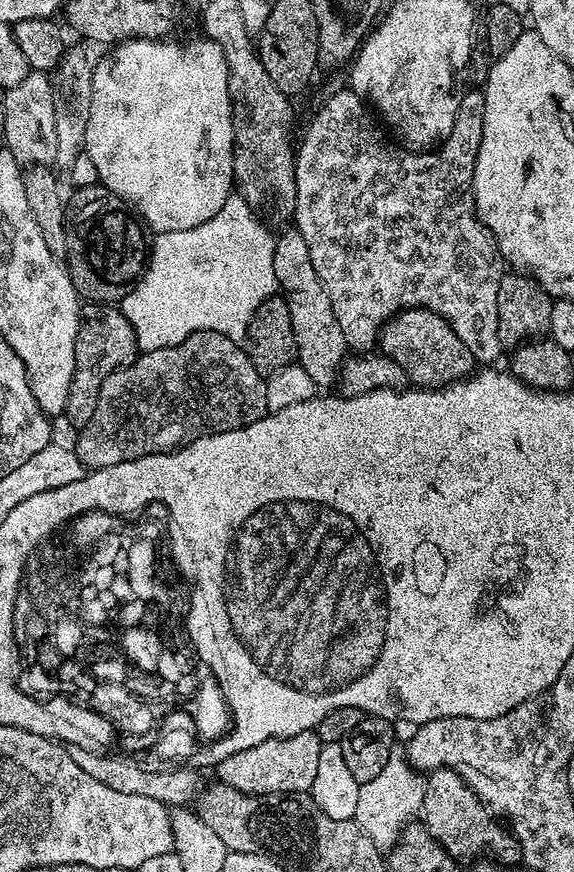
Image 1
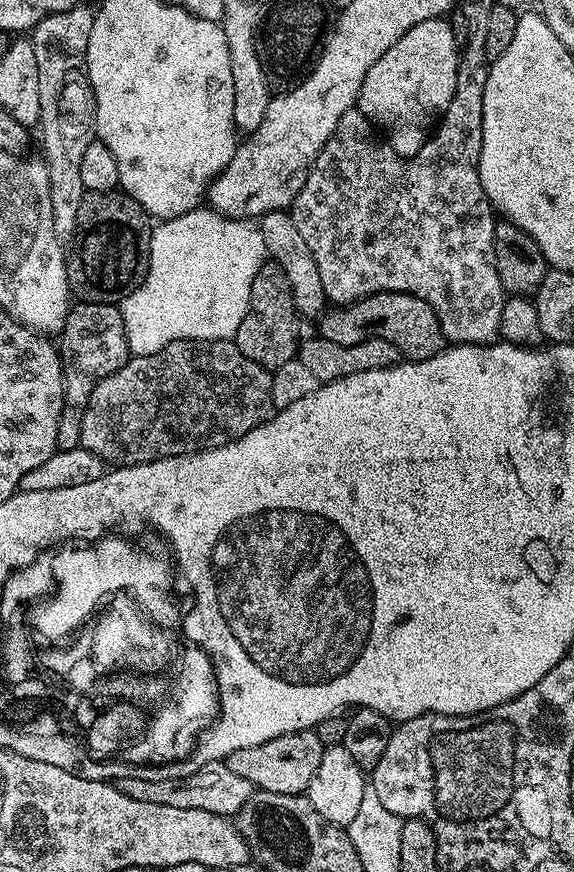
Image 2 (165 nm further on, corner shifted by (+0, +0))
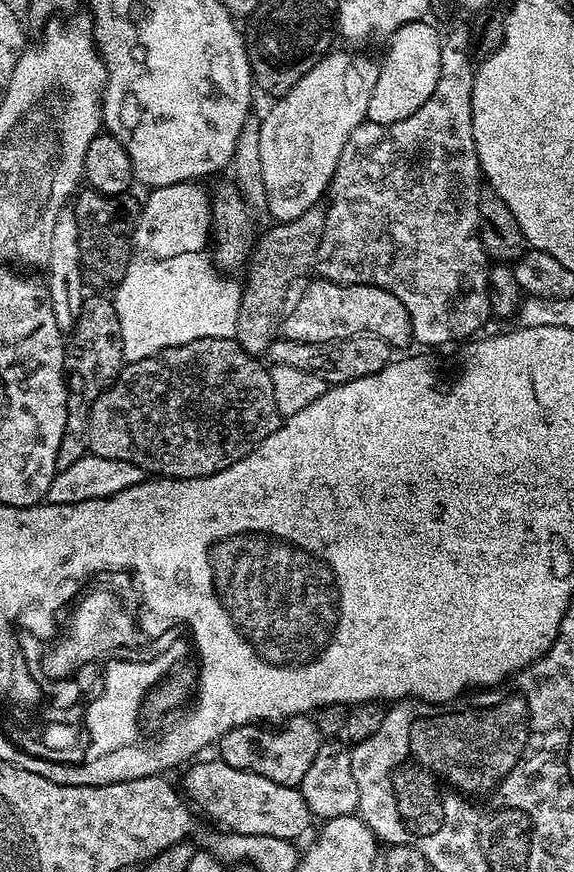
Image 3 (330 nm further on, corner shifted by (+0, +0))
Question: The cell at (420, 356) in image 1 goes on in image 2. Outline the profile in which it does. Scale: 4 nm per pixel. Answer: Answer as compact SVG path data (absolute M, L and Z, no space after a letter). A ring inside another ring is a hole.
M379 292L356 300L352 304L332 306L319 317L319 339L338 342L338 346L354 346L366 342L369 336L377 336L390 346L398 346L401 357L409 361L425 360L444 351L446 341L442 334L440 318L423 296L411 296L405 292Z

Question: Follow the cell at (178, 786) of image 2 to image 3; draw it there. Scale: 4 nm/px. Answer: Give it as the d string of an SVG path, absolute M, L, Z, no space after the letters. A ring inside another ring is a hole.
M219 758L203 760L187 769L182 792L197 809L200 807L210 819L217 820L221 829L238 834L266 834L270 838L296 842L307 830L308 823L313 823L314 817L299 787L282 786L270 782L270 778L234 770L234 766L226 766L226 762Z

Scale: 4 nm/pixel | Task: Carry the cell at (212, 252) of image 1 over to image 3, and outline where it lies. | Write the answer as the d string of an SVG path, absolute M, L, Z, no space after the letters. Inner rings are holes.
M204 252L178 254L174 258L161 260L145 259L145 264L133 263L115 285L114 303L118 314L120 327L120 349L125 361L131 362L156 356L162 350L182 346L186 342L194 342L198 338L222 338L227 340L235 337L238 310L240 309L239 283L232 280L223 280L215 263L207 260Z

